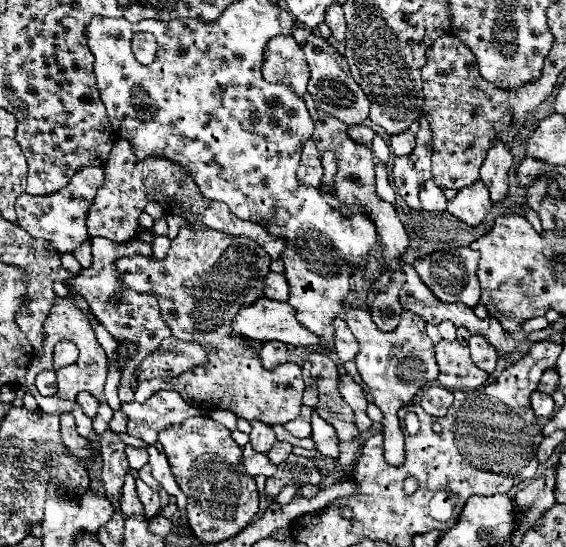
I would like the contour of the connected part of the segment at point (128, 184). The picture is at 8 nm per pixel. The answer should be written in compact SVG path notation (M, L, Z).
M119 137L113 145L113 151L109 153L109 159L105 163L105 185L101 187L101 193L97 193L97 201L93 201L89 209L89 235L91 237L107 237L111 241L129 241L135 237L139 229L137 217L143 213L145 205L149 201L157 201L165 213L169 215L181 215L189 223L203 223L207 227L213 227L223 233L231 235L245 235L253 241L257 241L271 259L281 259L281 253L285 249L285 241L281 237L273 237L265 225L245 221L235 217L227 205L217 205L205 197L201 197L201 191L197 189L197 183L193 181L193 175L187 169L181 169L179 163L169 161L165 157L149 157L139 159L133 151L133 145Z

